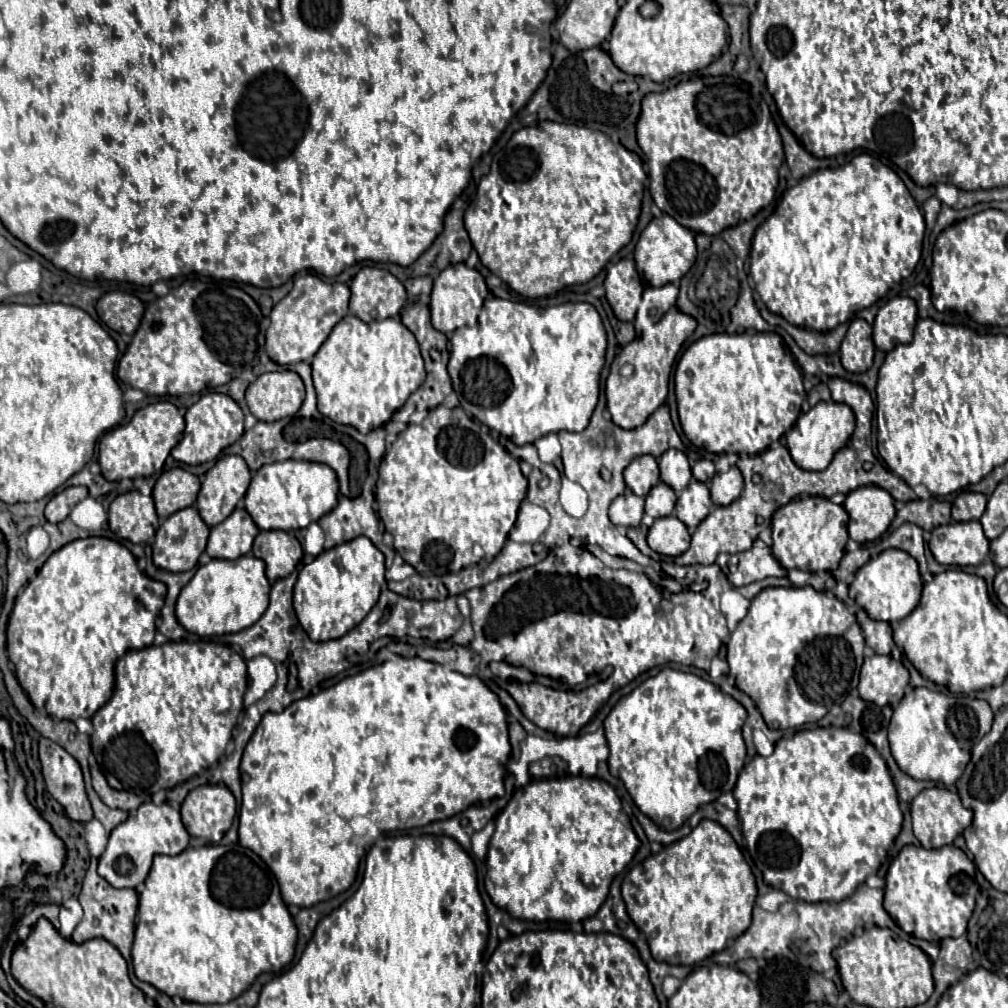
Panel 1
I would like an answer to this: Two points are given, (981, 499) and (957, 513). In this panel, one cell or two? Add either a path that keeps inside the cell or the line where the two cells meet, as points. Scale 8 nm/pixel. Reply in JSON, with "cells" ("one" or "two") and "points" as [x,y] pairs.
{"cells":"one","points":[[961,499],[961,512]]}

